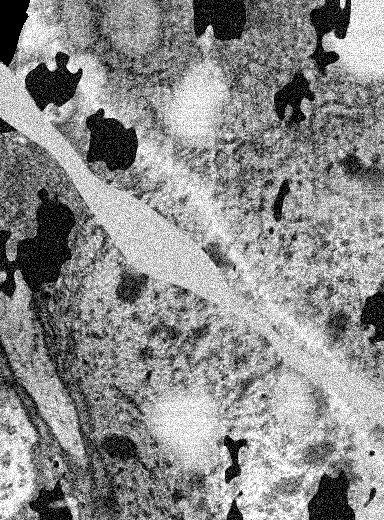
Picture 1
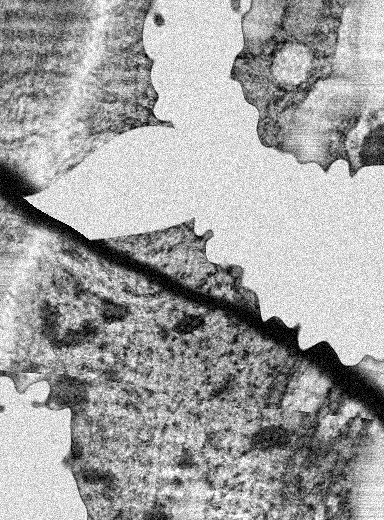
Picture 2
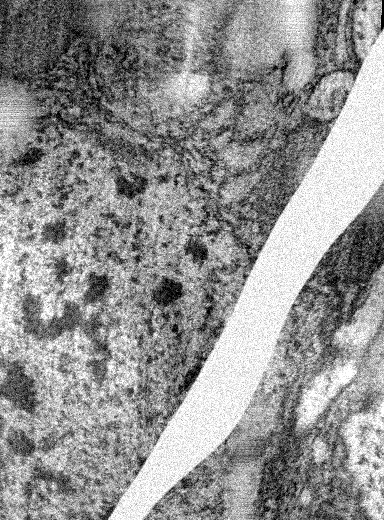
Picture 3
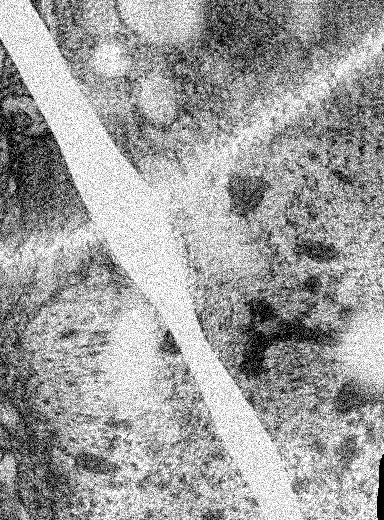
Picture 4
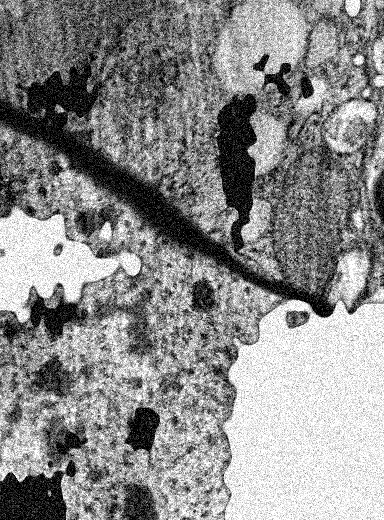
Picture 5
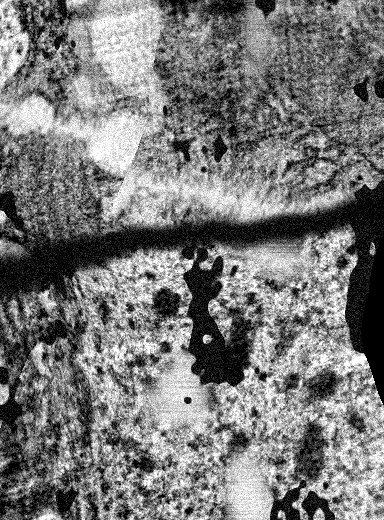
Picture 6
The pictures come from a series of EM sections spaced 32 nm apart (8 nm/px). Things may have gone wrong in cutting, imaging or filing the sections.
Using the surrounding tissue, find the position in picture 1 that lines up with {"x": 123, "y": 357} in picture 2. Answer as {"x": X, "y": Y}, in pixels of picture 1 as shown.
{"x": 240, "y": 358}

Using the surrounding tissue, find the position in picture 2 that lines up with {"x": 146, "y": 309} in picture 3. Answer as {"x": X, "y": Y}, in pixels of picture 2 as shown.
{"x": 166, "y": 337}

